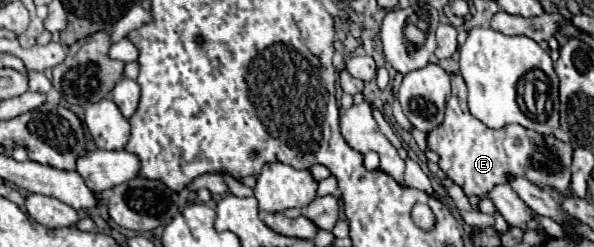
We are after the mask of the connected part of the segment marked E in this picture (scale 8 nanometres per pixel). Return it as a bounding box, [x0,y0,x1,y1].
[428,74,570,196]

